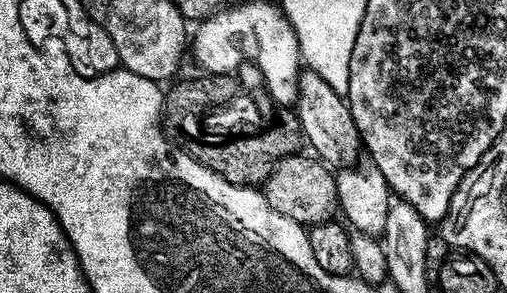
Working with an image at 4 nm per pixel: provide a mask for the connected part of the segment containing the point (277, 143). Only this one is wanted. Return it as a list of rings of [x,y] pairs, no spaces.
[[[281,111],[272,120],[273,129],[269,129],[265,137],[253,137],[253,141],[237,141],[237,145],[197,145],[197,141],[193,141],[193,145],[189,145],[189,154],[203,163],[203,167],[227,179],[227,183],[246,187],[264,186],[277,163],[284,157],[294,156],[300,150],[297,148],[303,145],[301,124],[296,112]]]

